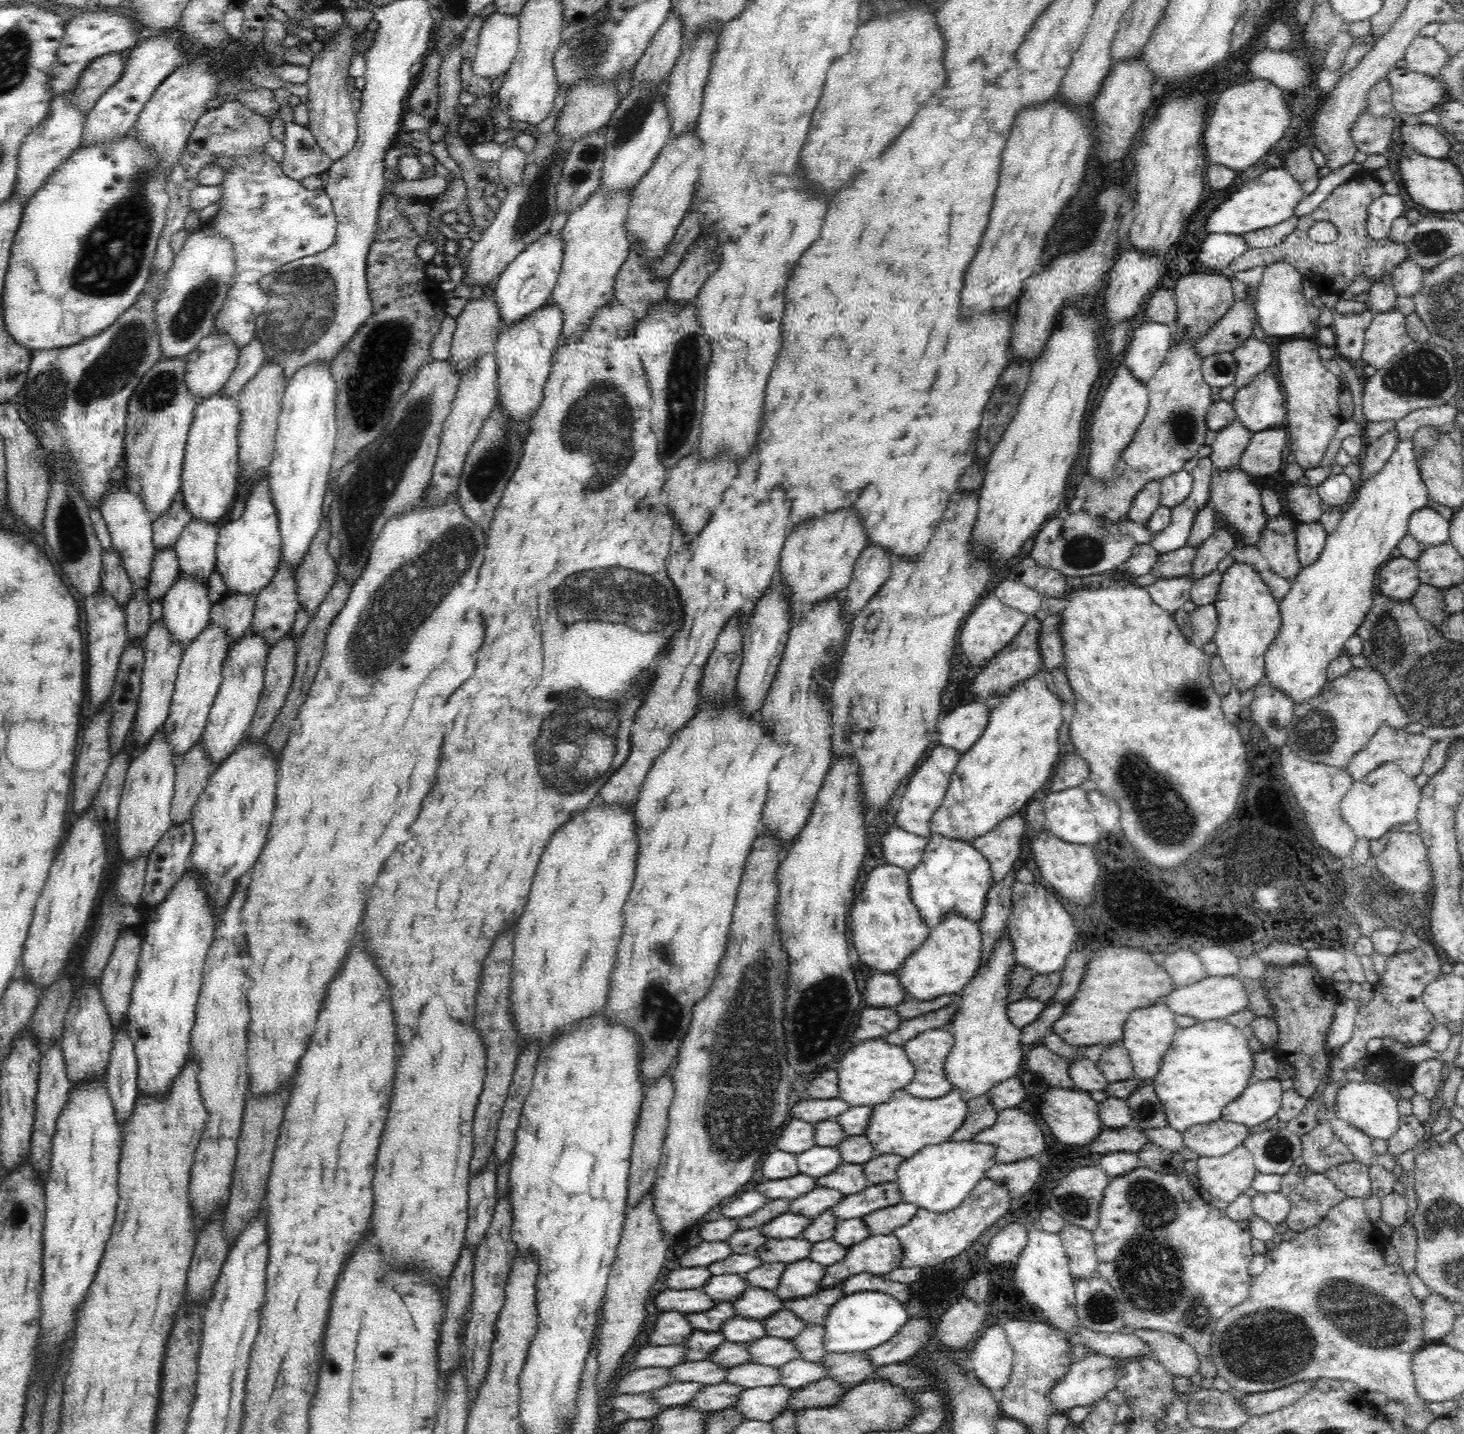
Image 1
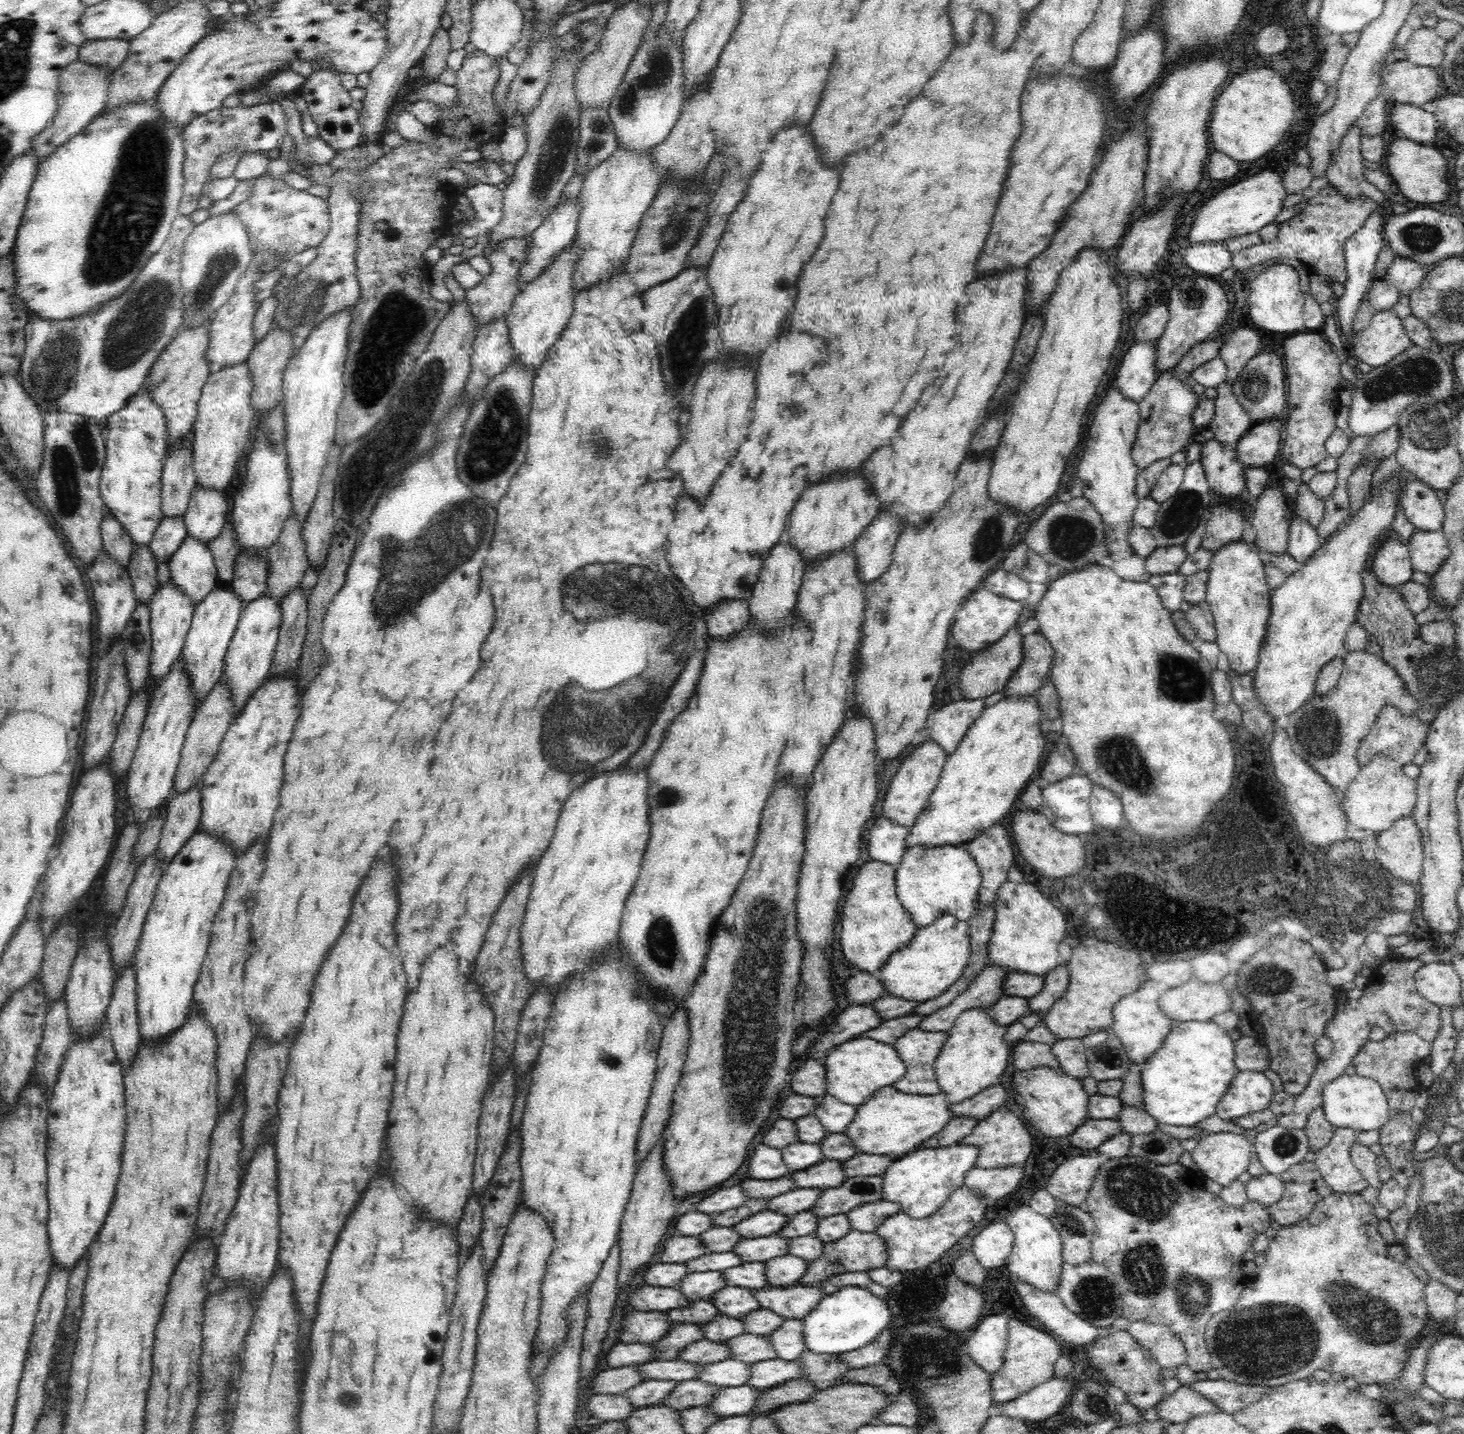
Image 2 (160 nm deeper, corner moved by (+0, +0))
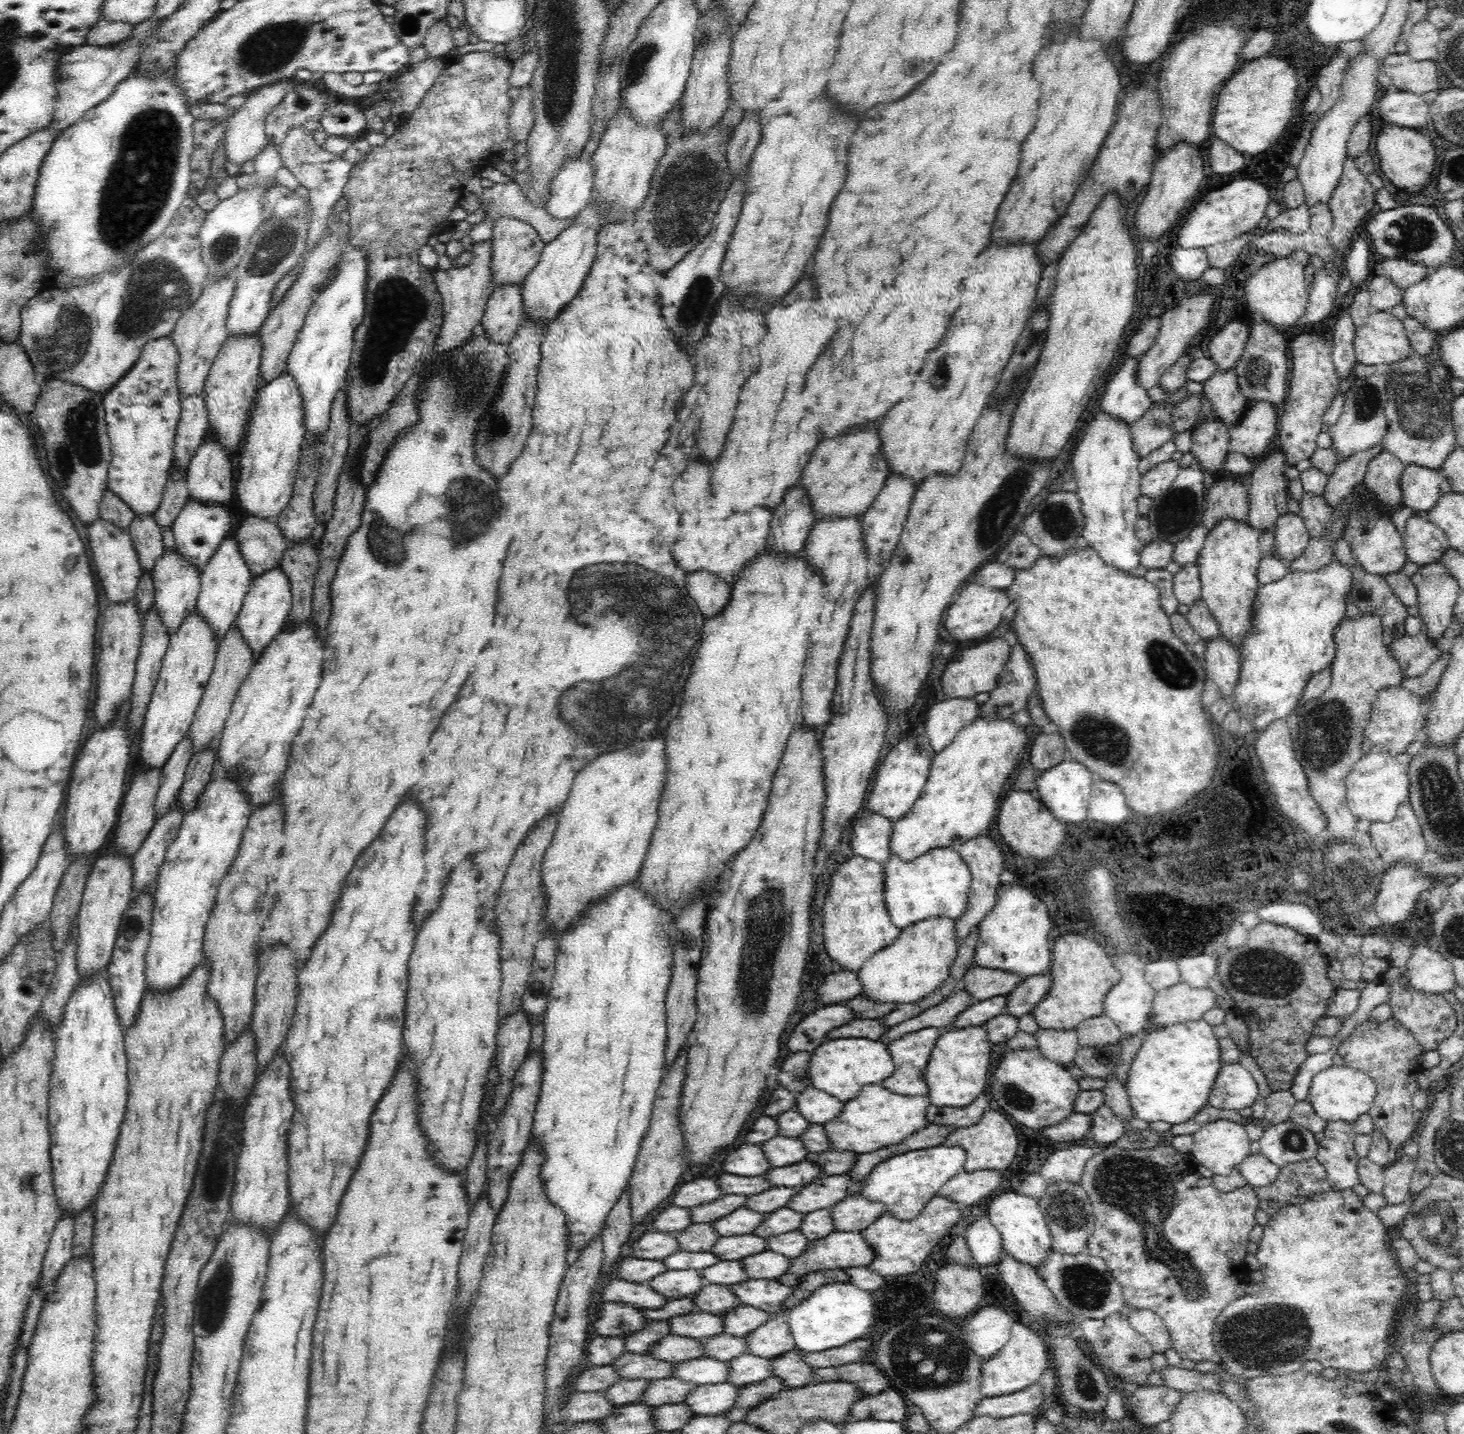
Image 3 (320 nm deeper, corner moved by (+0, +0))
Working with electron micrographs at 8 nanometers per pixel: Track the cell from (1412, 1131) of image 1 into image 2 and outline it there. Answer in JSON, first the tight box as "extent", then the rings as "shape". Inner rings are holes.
{"extent":[1351,1031,1431,1188],"shape":[[[1392,1031],[1383,1040],[1368,1039],[1351,1062],[1356,1067],[1356,1074],[1379,1082],[1386,1095],[1389,1119],[1386,1126],[1379,1129],[1378,1143],[1392,1167],[1394,1179],[1404,1188],[1407,1188],[1415,1172],[1414,1166],[1407,1164],[1407,1154],[1413,1152],[1415,1140],[1423,1129],[1422,1125],[1414,1123],[1410,1115],[1410,1110],[1416,1105],[1416,1095],[1421,1090],[1414,1070],[1430,1054],[1430,1048],[1431,1043],[1412,1031]]]}

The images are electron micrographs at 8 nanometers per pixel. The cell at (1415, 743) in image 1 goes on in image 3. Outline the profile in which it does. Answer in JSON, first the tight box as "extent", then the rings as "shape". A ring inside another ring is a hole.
{"extent":[1361,687,1426,756],"shape":[[[1384,687],[1373,702],[1371,717],[1363,732],[1361,742],[1363,754],[1368,754],[1376,745],[1384,746],[1394,756],[1406,752],[1407,746],[1421,736],[1426,722],[1424,712],[1424,704],[1405,687]]]}

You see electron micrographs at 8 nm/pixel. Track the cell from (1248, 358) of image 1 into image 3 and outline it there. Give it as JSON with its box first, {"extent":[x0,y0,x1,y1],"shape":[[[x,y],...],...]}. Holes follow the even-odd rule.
{"extent":[1208,320,1250,372],"shape":[[[1244,320],[1227,322],[1216,334],[1210,338],[1208,350],[1210,358],[1220,372],[1228,372],[1236,368],[1240,357],[1246,350],[1248,336],[1250,336],[1249,327]]]}

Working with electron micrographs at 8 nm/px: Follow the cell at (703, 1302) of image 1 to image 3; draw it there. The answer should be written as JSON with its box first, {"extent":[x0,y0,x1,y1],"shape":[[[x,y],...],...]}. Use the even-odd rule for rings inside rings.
{"extent":[600,1279,668,1310],"shape":[[[622,1279],[608,1280],[604,1284],[604,1290],[600,1292],[600,1299],[605,1302],[630,1304],[638,1310],[640,1308],[657,1310],[668,1302],[666,1297],[654,1292],[645,1283],[628,1282]]]}

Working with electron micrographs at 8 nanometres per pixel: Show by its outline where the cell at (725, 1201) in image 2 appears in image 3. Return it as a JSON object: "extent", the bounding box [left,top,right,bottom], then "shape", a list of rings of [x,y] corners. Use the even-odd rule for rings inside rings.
{"extent":[669,1178,724,1208],"shape":[[[696,1178],[679,1186],[678,1190],[675,1190],[671,1196],[669,1204],[692,1208],[707,1202],[714,1202],[722,1195],[724,1192],[718,1188],[714,1179]]]}

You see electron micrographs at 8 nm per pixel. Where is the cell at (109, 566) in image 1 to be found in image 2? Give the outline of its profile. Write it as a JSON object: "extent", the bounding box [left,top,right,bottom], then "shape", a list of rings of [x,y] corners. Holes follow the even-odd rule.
{"extent":[100,510,134,567],"shape":[[[110,510],[108,514],[103,515],[100,526],[104,552],[110,554],[120,565],[127,567],[134,545],[130,533],[122,527],[122,523],[116,520]]]}

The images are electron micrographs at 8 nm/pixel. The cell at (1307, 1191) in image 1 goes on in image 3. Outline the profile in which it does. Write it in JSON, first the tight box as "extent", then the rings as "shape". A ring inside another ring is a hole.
{"extent":[1254,1156,1331,1215],"shape":[[[1314,1156],[1300,1162],[1289,1162],[1276,1180],[1263,1187],[1254,1187],[1259,1208],[1269,1215],[1290,1205],[1301,1205],[1311,1196],[1331,1189],[1324,1165]]]}

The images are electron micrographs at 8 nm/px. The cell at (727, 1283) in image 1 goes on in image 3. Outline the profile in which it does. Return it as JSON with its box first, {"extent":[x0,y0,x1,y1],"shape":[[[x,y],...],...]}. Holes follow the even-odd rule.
{"extent":[646,1270,703,1299],"shape":[[[668,1270],[651,1278],[646,1284],[666,1299],[694,1298],[703,1286],[699,1270]]]}

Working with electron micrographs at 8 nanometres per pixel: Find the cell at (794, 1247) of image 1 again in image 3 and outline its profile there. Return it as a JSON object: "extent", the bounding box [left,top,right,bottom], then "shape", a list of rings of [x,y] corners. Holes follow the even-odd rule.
{"extent":[711,1233,769,1260],"shape":[[[752,1233],[740,1236],[721,1236],[711,1251],[719,1260],[742,1260],[745,1256],[769,1249],[766,1239]]]}

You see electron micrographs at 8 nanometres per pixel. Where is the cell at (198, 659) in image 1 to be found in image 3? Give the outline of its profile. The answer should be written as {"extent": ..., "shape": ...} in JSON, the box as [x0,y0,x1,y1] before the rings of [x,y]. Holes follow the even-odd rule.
{"extent":[196,535,253,644],"shape":[[[228,535],[220,542],[213,557],[210,558],[206,566],[201,570],[201,587],[196,604],[198,615],[202,615],[210,624],[218,644],[226,634],[226,631],[230,630],[230,626],[235,625],[235,620],[239,615],[245,596],[252,588],[253,580],[252,571],[246,565],[242,553],[240,553],[236,537]]]}

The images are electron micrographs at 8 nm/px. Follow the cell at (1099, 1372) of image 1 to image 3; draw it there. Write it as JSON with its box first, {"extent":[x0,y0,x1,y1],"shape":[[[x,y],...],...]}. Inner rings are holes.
{"extent":[974,1384,1044,1418],"shape":[[[1032,1384],[1029,1388],[1013,1392],[1012,1394],[1005,1394],[1002,1396],[982,1397],[977,1405],[974,1407],[974,1417],[991,1416],[994,1418],[1006,1418],[1015,1414],[1032,1414],[1036,1417],[1044,1414],[1043,1408],[1044,1396],[1042,1396],[1042,1387],[1038,1384]]]}

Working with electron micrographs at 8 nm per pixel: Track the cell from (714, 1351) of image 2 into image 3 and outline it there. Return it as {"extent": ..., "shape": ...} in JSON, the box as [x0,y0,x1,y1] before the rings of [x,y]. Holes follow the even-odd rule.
{"extent":[648,1335,704,1364],"shape":[[[666,1335],[649,1348],[648,1355],[668,1363],[676,1364],[686,1360],[704,1358],[699,1339],[687,1336]]]}

